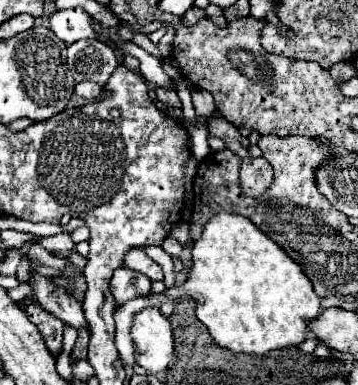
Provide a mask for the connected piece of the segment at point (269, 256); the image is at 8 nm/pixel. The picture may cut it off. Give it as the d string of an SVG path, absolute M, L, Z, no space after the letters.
M217 212L205 224L203 236L193 242L193 266L183 288L171 286L161 294L151 292L115 310L115 346L125 368L135 364L131 342L133 316L149 306L161 308L169 300L177 302L183 292L195 300L195 314L207 326L211 338L231 352L267 354L277 348L299 346L307 338L309 322L319 316L319 298L301 266L251 220L229 212Z

